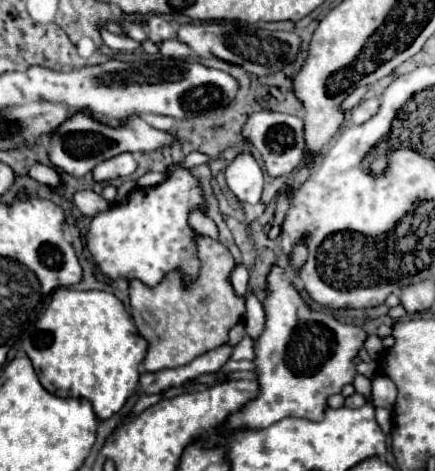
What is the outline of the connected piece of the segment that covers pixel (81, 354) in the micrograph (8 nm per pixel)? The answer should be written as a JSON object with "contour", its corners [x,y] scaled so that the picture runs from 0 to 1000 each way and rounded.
{"contour":[[[138,609],[120,622],[110,656],[87,677],[78,711],[51,728],[51,741],[74,762],[78,788],[110,834],[129,843],[202,847],[225,890],[253,890],[285,864],[290,847],[308,834],[317,817],[317,775],[336,754],[336,732],[336,720],[317,707],[303,673],[290,665],[271,631],[248,618],[179,618]]]}

